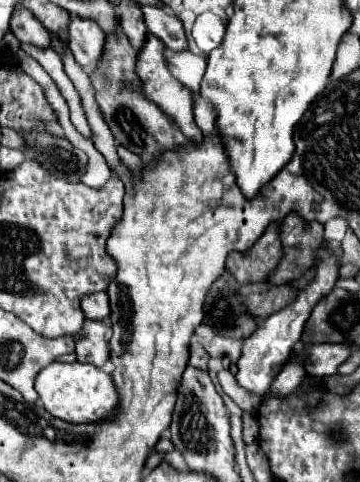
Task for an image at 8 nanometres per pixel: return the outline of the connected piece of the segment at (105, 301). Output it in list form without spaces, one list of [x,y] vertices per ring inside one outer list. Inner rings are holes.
[[[105,292],[89,294],[81,302],[83,302],[81,306],[85,310],[85,318],[89,318],[89,320],[101,320],[101,318],[109,316],[109,298],[107,298]]]

